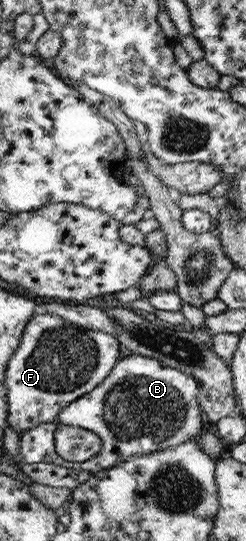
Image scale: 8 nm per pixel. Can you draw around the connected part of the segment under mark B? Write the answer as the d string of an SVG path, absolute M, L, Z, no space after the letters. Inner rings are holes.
M130 353L122 358L104 383L65 408L57 421L25 431L21 438L21 457L27 464L56 463L69 469L97 473L137 456L181 446L203 429L201 415L204 410L199 406L199 393L196 378L173 369L156 357ZM61 424L97 432L104 441L101 454L85 463L67 461L57 450L56 437Z

